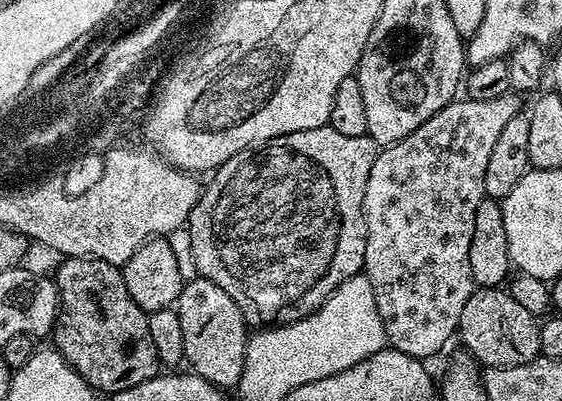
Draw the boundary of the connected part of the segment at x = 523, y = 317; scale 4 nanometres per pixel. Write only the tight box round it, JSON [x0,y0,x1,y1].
[457,288,541,367]

